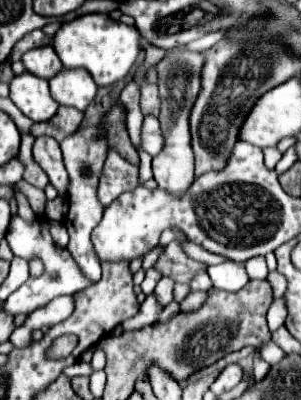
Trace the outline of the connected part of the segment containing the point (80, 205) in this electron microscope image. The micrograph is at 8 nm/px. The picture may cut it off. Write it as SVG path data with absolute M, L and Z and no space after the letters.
M89 125L73 135L67 135L61 141L63 147L63 157L65 157L65 167L69 173L69 191L67 191L67 201L69 201L69 213L65 217L65 227L69 231L69 245L67 251L79 265L79 269L85 273L89 281L99 281L101 279L101 263L95 255L95 249L91 245L91 231L103 217L103 205L97 201L97 183L103 171L103 163L107 157L107 129L101 125Z

